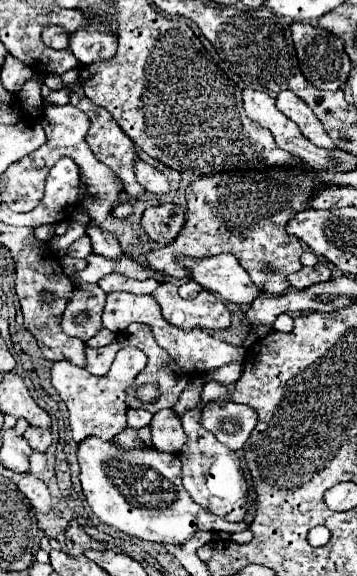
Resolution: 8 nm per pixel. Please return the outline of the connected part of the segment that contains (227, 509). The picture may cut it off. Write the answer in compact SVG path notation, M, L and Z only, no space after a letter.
M213 382L213 384L205 384L203 392L201 392L201 400L197 404L197 408L185 412L185 416L181 418L183 422L183 430L187 434L187 442L185 446L179 450L179 460L183 464L183 486L185 490L191 494L191 498L201 504L203 508L207 508L209 512L229 520L229 522L239 522L245 518L247 510L249 510L249 500L247 500L247 480L243 476L241 470L241 462L235 450L229 450L225 444L217 442L217 438L213 436L213 432L205 430L201 426L201 412L203 408L217 400L219 396L227 394L227 386Z

